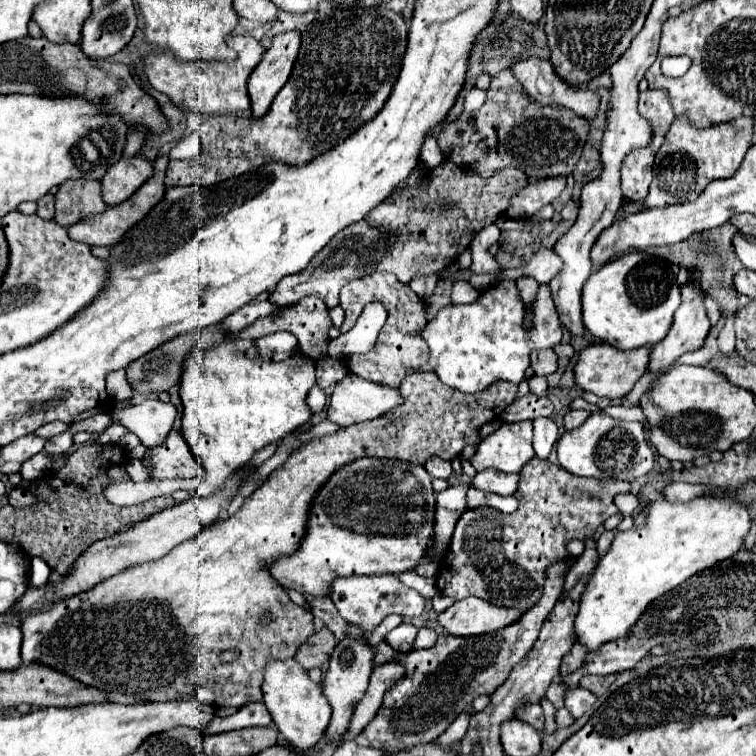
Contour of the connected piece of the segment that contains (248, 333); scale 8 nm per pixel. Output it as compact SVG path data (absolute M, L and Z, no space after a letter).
M303 297L301 301L297 301L297 303L293 303L293 305L279 307L279 309L275 309L275 313L257 319L255 323L251 323L251 325L245 327L243 331L239 331L237 339L257 341L259 337L265 337L265 335L275 333L275 331L289 331L289 333L293 333L293 335L299 339L301 351L303 351L307 357L319 359L319 357L323 357L323 355L327 355L327 343L329 343L327 331L329 331L329 327L331 327L331 317L329 317L327 305L325 305L321 299L317 299L317 297Z

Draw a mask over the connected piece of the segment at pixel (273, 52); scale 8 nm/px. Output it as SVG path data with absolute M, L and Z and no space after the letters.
M285 31L273 37L267 53L263 55L265 59L259 63L259 69L251 73L249 81L253 117L261 117L263 113L267 113L279 89L287 83L287 77L291 75L291 69L297 61L299 45L299 31Z

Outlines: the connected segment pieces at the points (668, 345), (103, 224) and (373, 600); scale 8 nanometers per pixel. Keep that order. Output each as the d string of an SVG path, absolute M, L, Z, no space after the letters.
M693 281L691 285L685 285L681 287L681 305L679 309L675 311L675 317L673 317L673 325L667 333L667 337L663 341L659 341L659 345L653 347L651 351L651 363L649 363L649 371L651 373L657 373L657 371L663 371L667 367L671 367L683 353L691 353L691 351L697 351L705 345L705 339L709 335L709 319L705 315L705 307L701 303L701 287Z
M167 155L159 157L159 159L155 161L155 173L153 173L151 181L147 181L145 185L141 185L141 189L135 191L127 201L123 201L123 203L119 203L119 205L113 205L113 207L107 207L103 213L91 215L91 217L79 221L77 225L71 225L71 227L67 229L67 231L69 231L69 237L71 237L73 241L85 243L85 245L89 245L89 247L93 247L93 245L113 247L113 245L117 245L133 225L137 225L159 201L163 201L163 197L165 197L165 183L163 183L163 179L165 179L167 163L169 163L169 157L167 157Z
M383 575L383 577L341 577L339 581L335 581L333 587L333 595L331 595L335 607L339 609L339 615L351 623L357 625L361 631L371 633L387 615L391 613L399 613L403 619L413 619L419 617L425 609L425 599L405 587L399 577L391 577L391 575Z

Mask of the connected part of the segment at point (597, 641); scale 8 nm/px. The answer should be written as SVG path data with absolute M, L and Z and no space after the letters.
M709 493L691 501L667 501L665 497L649 501L645 525L619 531L589 579L575 619L577 641L593 651L607 641L625 637L653 599L733 557L749 535L751 521L749 507L729 495L713 497Z

